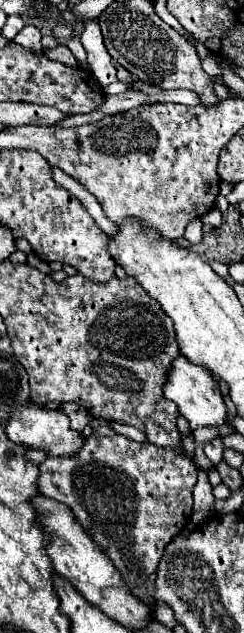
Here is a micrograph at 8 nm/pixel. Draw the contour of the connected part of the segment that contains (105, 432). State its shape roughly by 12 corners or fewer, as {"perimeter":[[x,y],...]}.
{"perimeter":[[94,424],[46,458],[68,506],[154,606],[156,564],[192,516],[196,466]]}

